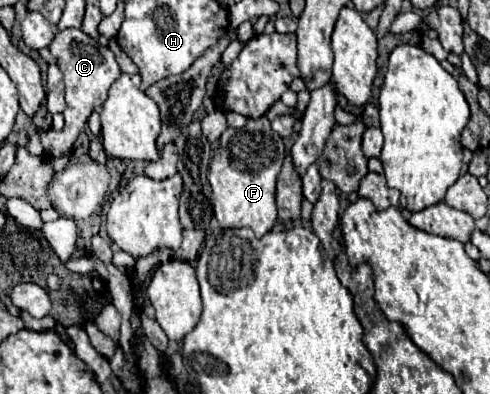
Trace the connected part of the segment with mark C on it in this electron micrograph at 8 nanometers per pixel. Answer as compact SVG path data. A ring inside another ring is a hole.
M61 30L53 42L49 44L49 50L57 58L57 66L63 72L63 82L65 82L65 100L73 102L73 112L65 112L65 128L61 132L47 132L43 136L43 148L49 156L61 158L61 156L71 156L75 140L79 132L85 128L85 122L89 114L95 110L95 106L101 106L107 100L107 92L111 84L119 78L121 68L117 70L117 60L115 54L109 48L103 48L97 40L89 38L81 30Z

